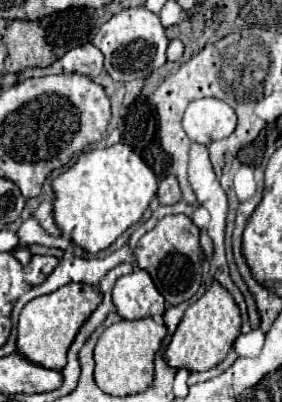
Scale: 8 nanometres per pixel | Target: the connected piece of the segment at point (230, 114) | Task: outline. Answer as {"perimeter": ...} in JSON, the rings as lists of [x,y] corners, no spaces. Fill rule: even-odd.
{"perimeter":[[[197,99],[191,101],[183,115],[183,129],[191,141],[209,145],[225,139],[235,131],[237,115],[221,99]]]}

